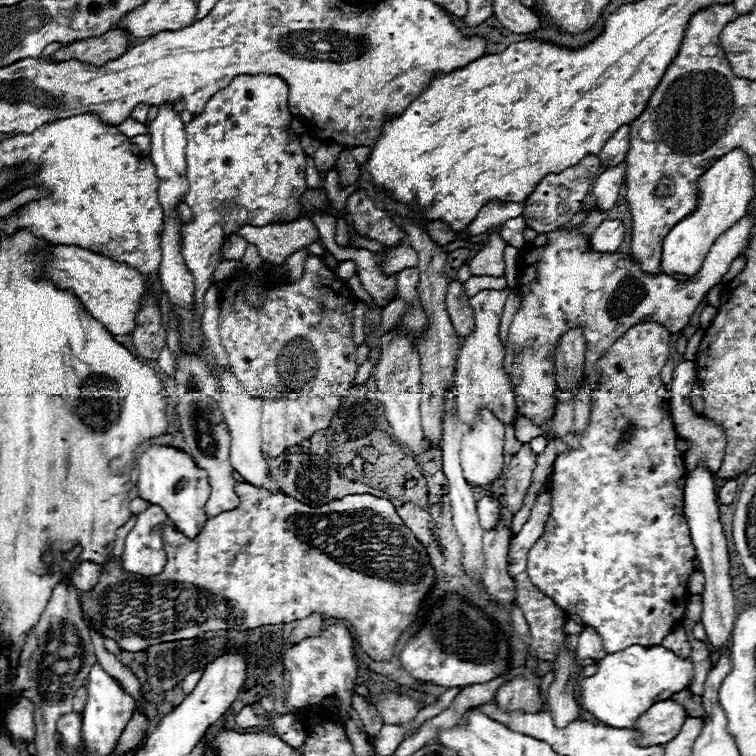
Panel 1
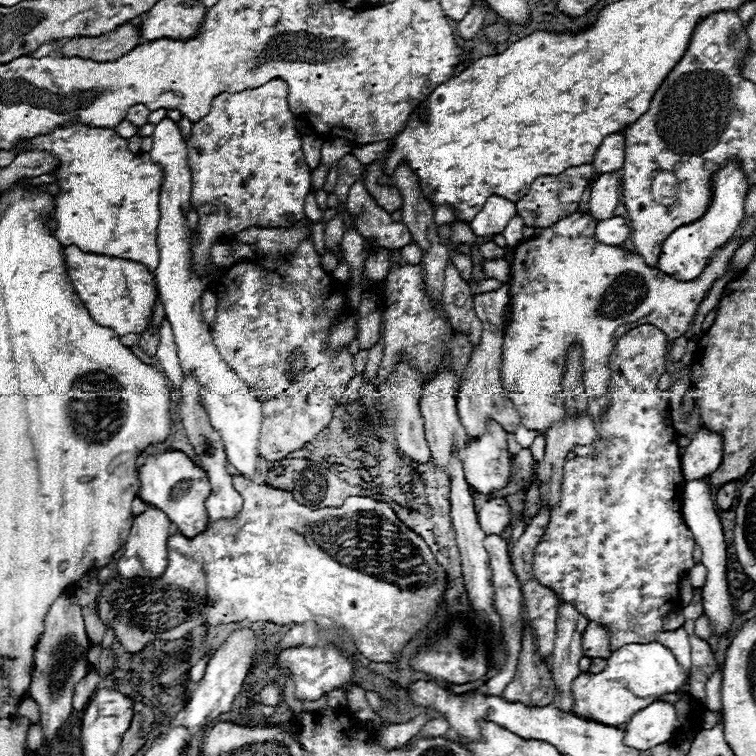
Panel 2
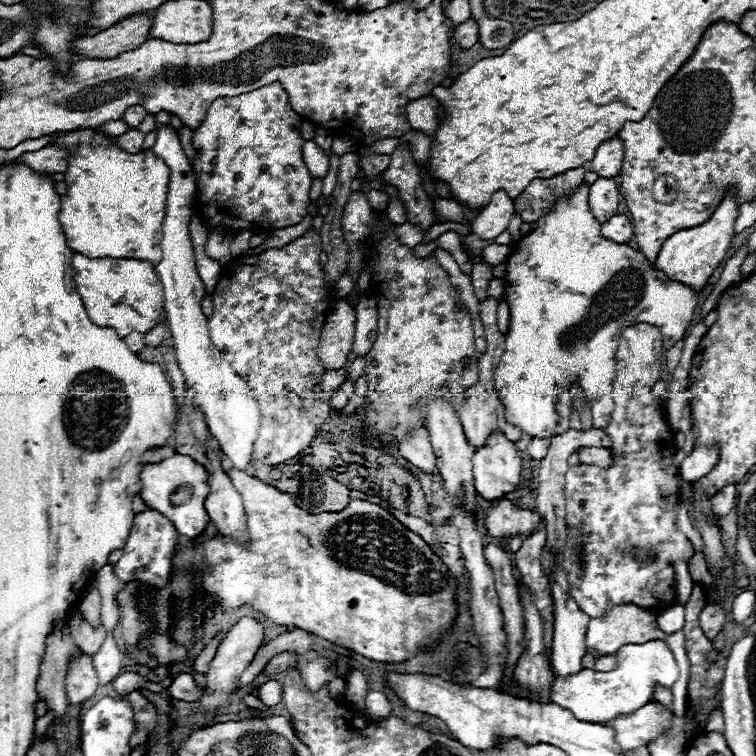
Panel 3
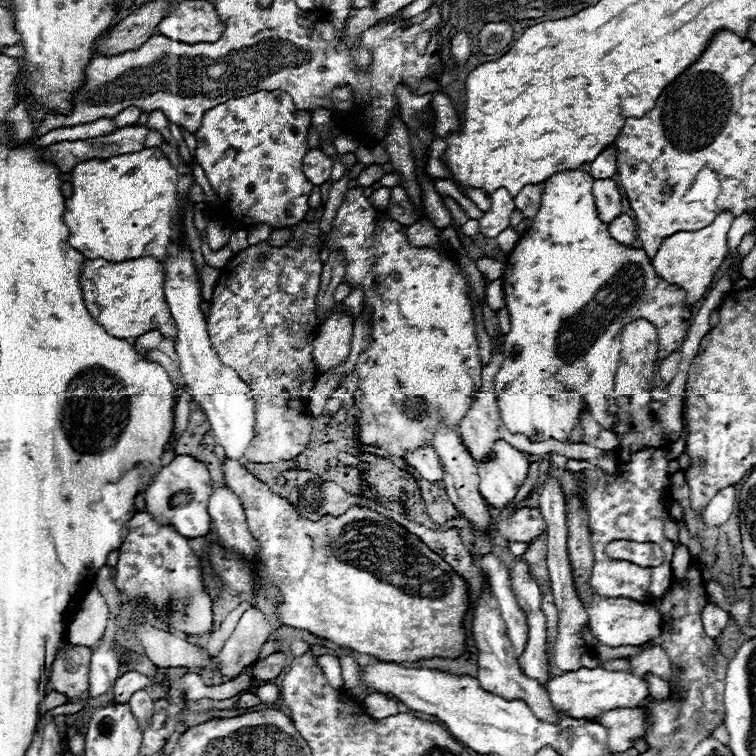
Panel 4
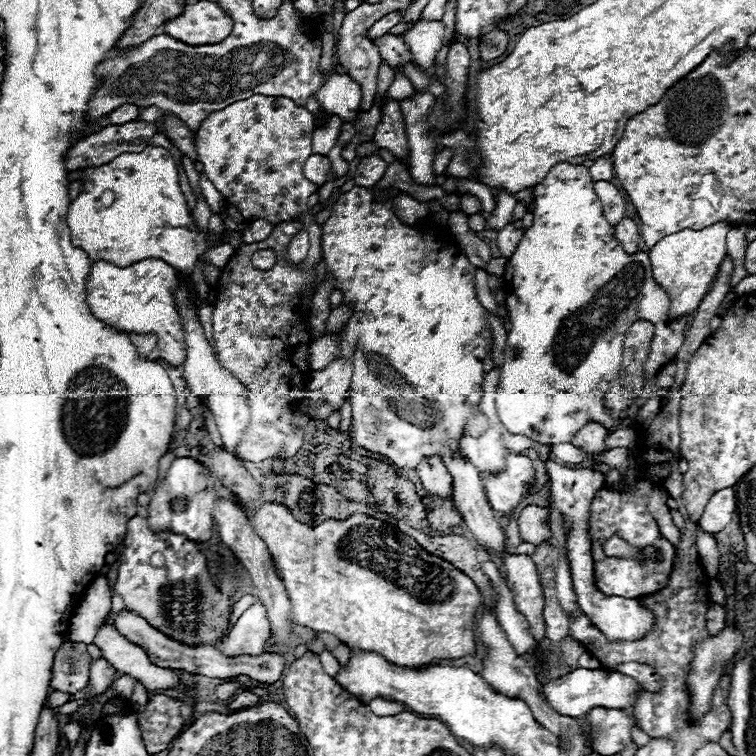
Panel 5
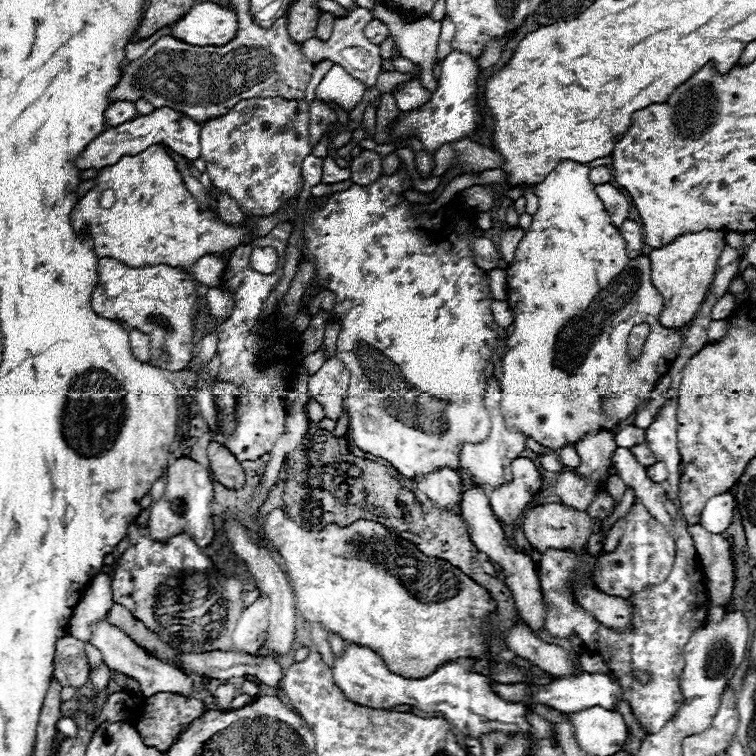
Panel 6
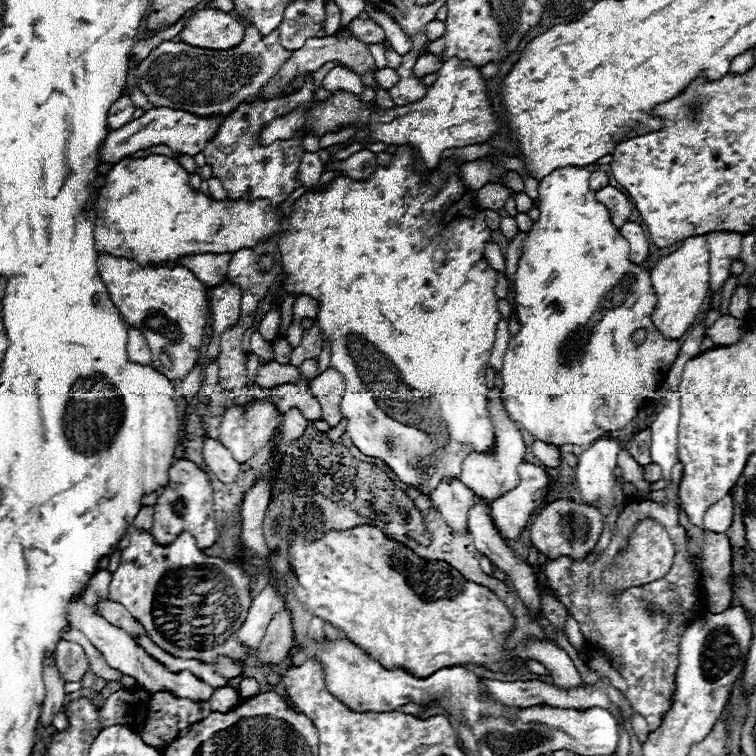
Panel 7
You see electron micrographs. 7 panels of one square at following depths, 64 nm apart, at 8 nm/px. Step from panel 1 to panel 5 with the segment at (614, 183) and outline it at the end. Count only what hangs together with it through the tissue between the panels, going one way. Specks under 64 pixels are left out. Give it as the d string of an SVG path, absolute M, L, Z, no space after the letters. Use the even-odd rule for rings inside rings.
M604 180L594 182L594 190L596 190L596 196L600 198L604 218L608 220L608 224L616 226L616 222L624 218L624 210L626 210L624 196L612 182L604 182Z

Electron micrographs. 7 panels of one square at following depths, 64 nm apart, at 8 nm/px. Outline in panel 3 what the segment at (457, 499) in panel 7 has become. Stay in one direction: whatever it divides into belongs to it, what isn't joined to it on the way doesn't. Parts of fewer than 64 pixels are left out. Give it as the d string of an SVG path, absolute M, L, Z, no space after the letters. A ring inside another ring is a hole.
M416 428L410 438L400 442L398 450L408 462L418 466L422 472L426 474L436 472L436 458L428 440L428 432L424 428Z

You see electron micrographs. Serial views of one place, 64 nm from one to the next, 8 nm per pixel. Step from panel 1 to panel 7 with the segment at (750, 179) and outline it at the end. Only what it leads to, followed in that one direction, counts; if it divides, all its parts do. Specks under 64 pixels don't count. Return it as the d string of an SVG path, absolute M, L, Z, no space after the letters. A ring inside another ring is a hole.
M706 234L702 236L688 236L684 244L674 250L668 256L662 256L656 260L656 266L652 268L652 288L658 296L658 306L652 314L654 326L666 336L666 338L680 338L686 334L686 330L696 320L704 298L708 296L708 282L710 282L710 252Z

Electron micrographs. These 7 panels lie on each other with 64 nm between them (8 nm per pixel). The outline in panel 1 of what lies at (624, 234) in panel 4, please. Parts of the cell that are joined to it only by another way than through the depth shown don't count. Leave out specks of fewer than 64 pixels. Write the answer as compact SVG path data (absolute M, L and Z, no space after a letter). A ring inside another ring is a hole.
M604 220L592 234L592 248L598 252L616 252L624 234L626 228L620 220Z

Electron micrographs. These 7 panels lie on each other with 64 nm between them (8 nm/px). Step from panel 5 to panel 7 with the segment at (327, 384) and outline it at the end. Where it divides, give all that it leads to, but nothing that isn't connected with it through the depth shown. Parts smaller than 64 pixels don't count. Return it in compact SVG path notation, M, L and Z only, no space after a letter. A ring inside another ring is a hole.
M326 368L310 384L312 396L322 406L322 420L326 420L332 428L342 418L342 414L340 414L340 400L342 400L344 390L346 390L344 376L338 370L334 370L334 368Z

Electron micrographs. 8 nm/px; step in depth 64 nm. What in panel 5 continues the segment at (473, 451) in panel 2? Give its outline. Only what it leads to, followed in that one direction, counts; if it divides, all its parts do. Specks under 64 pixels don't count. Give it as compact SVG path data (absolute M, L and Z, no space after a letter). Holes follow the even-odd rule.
M506 452L506 470L498 472L498 474L490 474L484 476L484 494L490 502L490 506L500 512L500 514L510 514L524 498L524 494L528 492L528 484L534 482L534 466L530 462L530 458L520 456L520 454L512 454Z

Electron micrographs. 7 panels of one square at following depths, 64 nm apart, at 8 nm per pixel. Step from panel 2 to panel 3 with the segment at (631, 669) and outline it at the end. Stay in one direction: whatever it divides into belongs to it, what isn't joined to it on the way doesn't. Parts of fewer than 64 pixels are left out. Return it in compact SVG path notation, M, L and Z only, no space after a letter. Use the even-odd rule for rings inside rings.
M650 640L644 644L626 644L616 654L616 668L610 672L580 670L566 680L558 678L552 686L552 702L570 710L578 720L608 724L618 716L628 716L638 708L652 702L656 686L672 688L680 676L678 664L670 648L662 640Z

